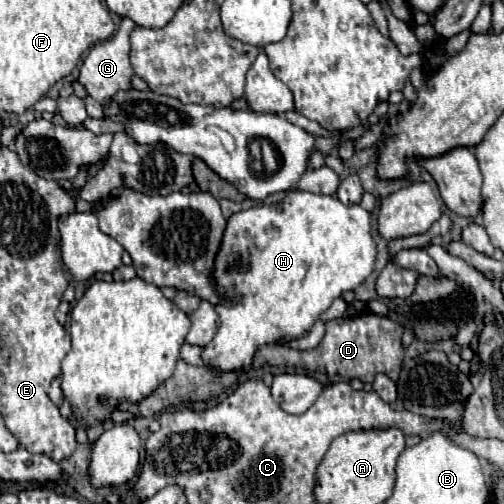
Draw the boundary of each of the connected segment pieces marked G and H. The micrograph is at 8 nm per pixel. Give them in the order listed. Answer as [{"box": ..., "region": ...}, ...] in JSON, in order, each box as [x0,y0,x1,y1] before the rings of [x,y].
[{"box":[79,18,135,106],"region":[[[123,18],[117,34],[113,34],[109,40],[105,40],[101,44],[95,44],[91,48],[91,52],[87,54],[87,58],[83,60],[83,66],[79,70],[79,84],[83,84],[87,94],[103,106],[109,104],[109,100],[113,100],[113,96],[119,90],[133,88],[131,78],[135,76],[135,72],[133,72],[133,66],[129,62],[129,36],[131,36],[133,28],[135,28],[135,22],[129,18]]]},{"box":[203,190,377,372],"region":[[[289,190],[277,204],[247,208],[233,214],[227,220],[227,230],[213,268],[217,290],[227,292],[227,298],[221,306],[215,306],[221,326],[215,338],[203,348],[203,358],[219,372],[251,366],[257,346],[309,332],[319,314],[325,312],[341,292],[355,290],[373,272],[375,258],[377,244],[373,240],[371,214],[359,204],[345,206],[337,196]]]}]

